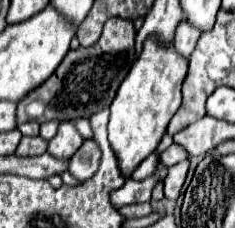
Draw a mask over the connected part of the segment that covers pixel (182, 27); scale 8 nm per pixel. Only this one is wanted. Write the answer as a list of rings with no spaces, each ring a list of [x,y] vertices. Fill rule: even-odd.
[[[183,20],[183,22],[177,26],[177,34],[175,34],[173,46],[175,46],[175,50],[177,50],[181,56],[189,58],[191,52],[195,50],[195,44],[197,44],[199,36],[201,36],[201,32],[199,32],[197,28],[189,26],[189,24]]]

